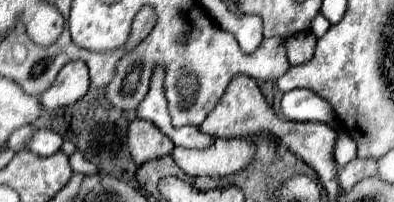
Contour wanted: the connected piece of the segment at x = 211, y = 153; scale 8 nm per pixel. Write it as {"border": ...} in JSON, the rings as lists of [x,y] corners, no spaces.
{"border":[[[217,140],[207,150],[175,148],[173,160],[187,176],[227,178],[241,172],[241,140]]]}

